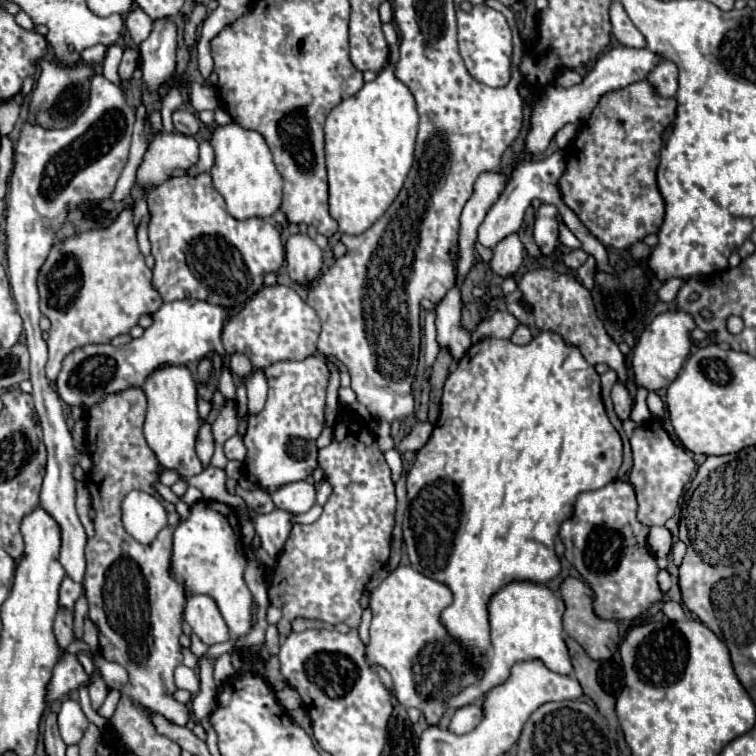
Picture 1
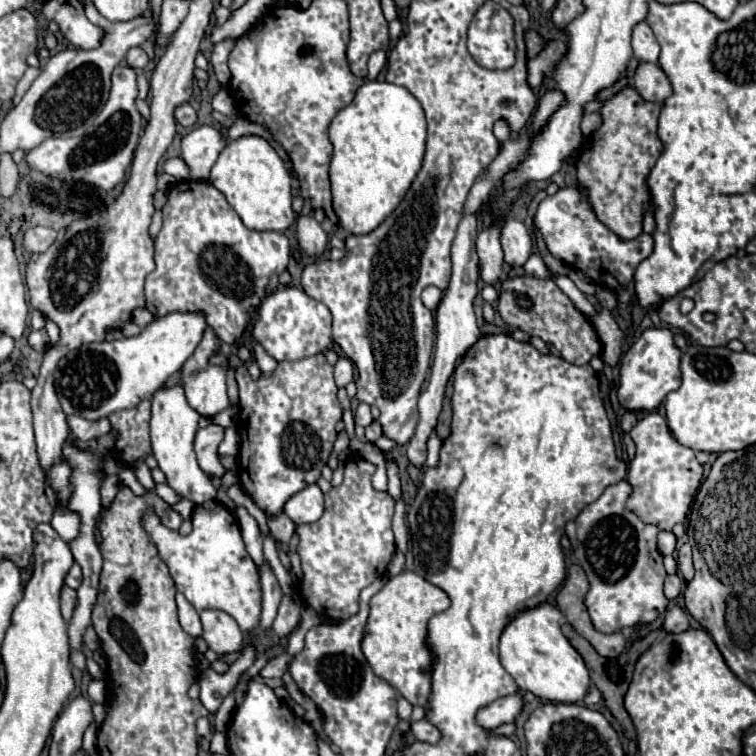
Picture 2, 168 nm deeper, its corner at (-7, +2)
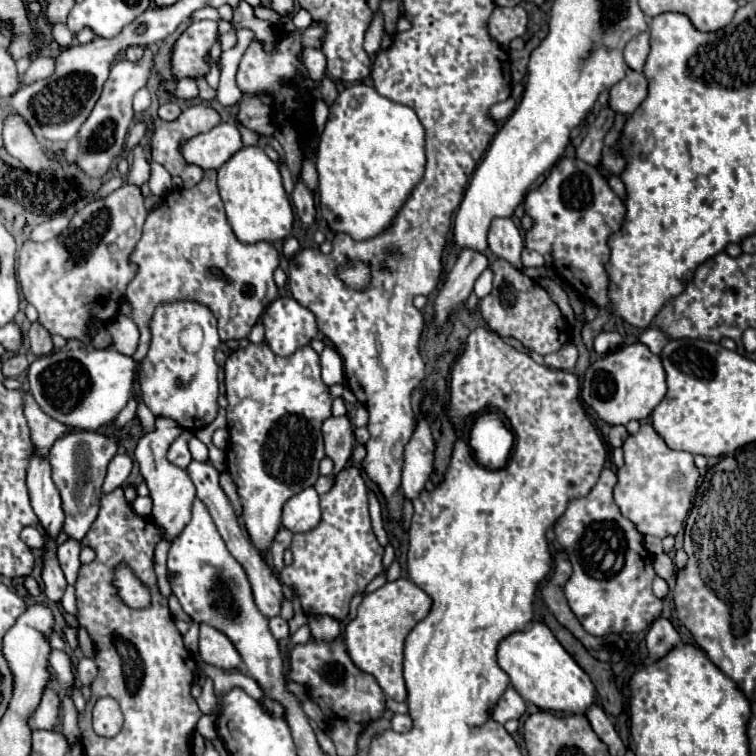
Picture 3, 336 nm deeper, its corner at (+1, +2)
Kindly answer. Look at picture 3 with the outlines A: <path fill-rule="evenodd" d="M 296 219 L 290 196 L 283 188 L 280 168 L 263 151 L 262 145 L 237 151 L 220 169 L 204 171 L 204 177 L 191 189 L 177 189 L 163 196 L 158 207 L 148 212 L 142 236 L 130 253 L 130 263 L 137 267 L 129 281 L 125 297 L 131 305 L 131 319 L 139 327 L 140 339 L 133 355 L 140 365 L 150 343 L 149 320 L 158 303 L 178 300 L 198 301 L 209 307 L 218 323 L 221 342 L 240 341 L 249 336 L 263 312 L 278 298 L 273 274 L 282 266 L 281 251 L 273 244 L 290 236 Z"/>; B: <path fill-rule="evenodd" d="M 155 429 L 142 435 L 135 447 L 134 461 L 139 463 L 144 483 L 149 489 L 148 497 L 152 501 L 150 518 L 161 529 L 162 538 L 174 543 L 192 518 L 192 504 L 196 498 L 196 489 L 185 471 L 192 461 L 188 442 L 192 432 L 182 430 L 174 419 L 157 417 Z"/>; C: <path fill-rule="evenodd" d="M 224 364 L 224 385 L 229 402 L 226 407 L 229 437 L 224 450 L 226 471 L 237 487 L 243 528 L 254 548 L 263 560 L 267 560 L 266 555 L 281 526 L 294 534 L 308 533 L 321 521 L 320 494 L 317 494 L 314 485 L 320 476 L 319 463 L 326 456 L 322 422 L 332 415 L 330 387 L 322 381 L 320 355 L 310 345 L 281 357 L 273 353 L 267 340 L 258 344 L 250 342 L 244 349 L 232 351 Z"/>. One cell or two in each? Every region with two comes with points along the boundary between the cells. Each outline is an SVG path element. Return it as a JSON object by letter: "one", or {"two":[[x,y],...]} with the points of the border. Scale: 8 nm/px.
{"A":{"two":[[218,170],[216,179],[218,193],[232,232],[243,243],[266,240],[272,244]]},"B":{"two":[[182,430],[170,443],[165,457],[171,463],[184,469]]},"C":{"two":[[313,487],[303,488],[284,504],[281,508],[282,525]]}}

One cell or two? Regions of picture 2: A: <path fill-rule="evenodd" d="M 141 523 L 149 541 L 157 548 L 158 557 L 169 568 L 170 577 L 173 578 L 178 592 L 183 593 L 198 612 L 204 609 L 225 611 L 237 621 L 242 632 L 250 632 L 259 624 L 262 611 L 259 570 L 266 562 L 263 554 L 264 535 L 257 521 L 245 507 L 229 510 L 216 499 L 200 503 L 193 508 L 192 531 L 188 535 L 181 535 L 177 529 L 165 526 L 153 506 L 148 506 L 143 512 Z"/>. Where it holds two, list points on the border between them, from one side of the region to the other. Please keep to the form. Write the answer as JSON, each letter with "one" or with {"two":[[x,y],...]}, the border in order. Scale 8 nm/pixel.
{"A":{"two":[[234,510],[233,514],[239,525],[244,547],[258,571]]}}

